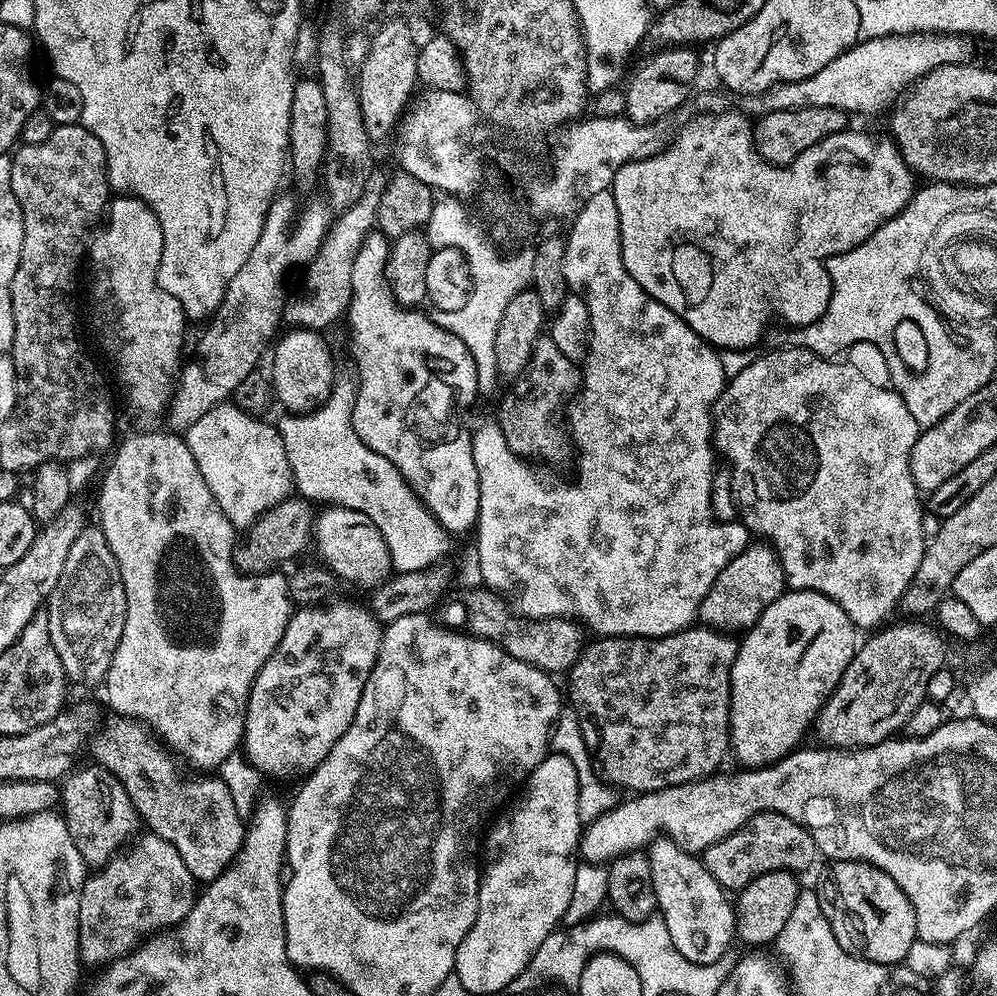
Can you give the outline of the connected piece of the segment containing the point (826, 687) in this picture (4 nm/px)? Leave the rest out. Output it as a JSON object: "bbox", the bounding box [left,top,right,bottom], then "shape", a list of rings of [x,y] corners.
{"bbox":[728,590,858,769],"shape":[[[788,590],[758,618],[753,628],[743,633],[736,649],[730,674],[730,714],[728,734],[730,752],[741,760],[745,769],[762,768],[774,764],[801,747],[803,738],[813,727],[833,690],[838,686],[846,666],[850,666],[857,650],[858,629],[842,606],[820,592]]]}

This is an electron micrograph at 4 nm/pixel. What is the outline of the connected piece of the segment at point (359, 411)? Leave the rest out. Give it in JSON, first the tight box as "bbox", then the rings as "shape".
{"bbox":[346,230,480,534],"shape":[[[373,230],[372,233],[368,235],[368,237],[362,242],[362,246],[358,250],[358,258],[354,258],[354,274],[352,275],[352,301],[350,302],[350,306],[348,307],[348,311],[346,313],[346,325],[348,324],[349,330],[352,331],[352,360],[354,363],[356,363],[357,374],[360,375],[360,385],[358,385],[356,388],[356,401],[354,401],[352,404],[352,413],[350,413],[350,419],[352,425],[354,426],[354,430],[358,434],[358,438],[362,438],[362,442],[366,446],[370,446],[370,450],[374,450],[378,454],[382,454],[382,458],[386,458],[390,462],[394,462],[394,466],[400,469],[400,473],[404,475],[409,486],[415,490],[416,495],[420,498],[420,501],[423,502],[424,505],[426,505],[428,509],[436,515],[437,522],[441,524],[443,528],[449,532],[449,534],[464,532],[467,530],[467,528],[469,531],[475,529],[480,519],[480,487],[478,486],[478,466],[474,466],[474,454],[472,453],[472,432],[470,431],[470,428],[467,428],[467,426],[464,425],[458,417],[456,417],[456,400],[477,399],[478,393],[476,391],[476,367],[474,366],[474,358],[470,358],[470,350],[466,350],[466,346],[462,346],[462,341],[458,338],[454,338],[454,334],[450,334],[446,330],[442,330],[442,326],[438,326],[435,319],[433,319],[431,315],[427,316],[426,313],[420,312],[424,310],[417,310],[415,307],[405,306],[396,300],[394,294],[392,293],[392,287],[388,285],[388,279],[384,273],[386,270],[386,262],[388,261],[389,247],[389,237],[385,236],[384,233],[379,230]]]}

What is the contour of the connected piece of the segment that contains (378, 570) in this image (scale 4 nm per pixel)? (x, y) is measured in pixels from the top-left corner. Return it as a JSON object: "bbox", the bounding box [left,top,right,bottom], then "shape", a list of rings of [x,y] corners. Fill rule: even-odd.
{"bbox":[314,506,393,590],"shape":[[[328,506],[323,511],[316,519],[314,545],[320,551],[321,558],[329,564],[324,563],[333,577],[341,576],[348,584],[375,590],[393,575],[390,550],[366,514],[339,506]]]}

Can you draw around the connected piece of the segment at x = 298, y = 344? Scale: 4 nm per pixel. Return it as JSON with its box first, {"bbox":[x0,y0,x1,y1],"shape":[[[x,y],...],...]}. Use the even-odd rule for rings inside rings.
{"bbox":[271,330,332,414],"shape":[[[288,330],[275,341],[272,356],[271,387],[274,396],[285,404],[292,414],[308,414],[315,404],[320,404],[332,388],[332,360],[328,348],[320,341],[321,333],[316,330]],[[276,348],[276,353],[275,352]]]}

